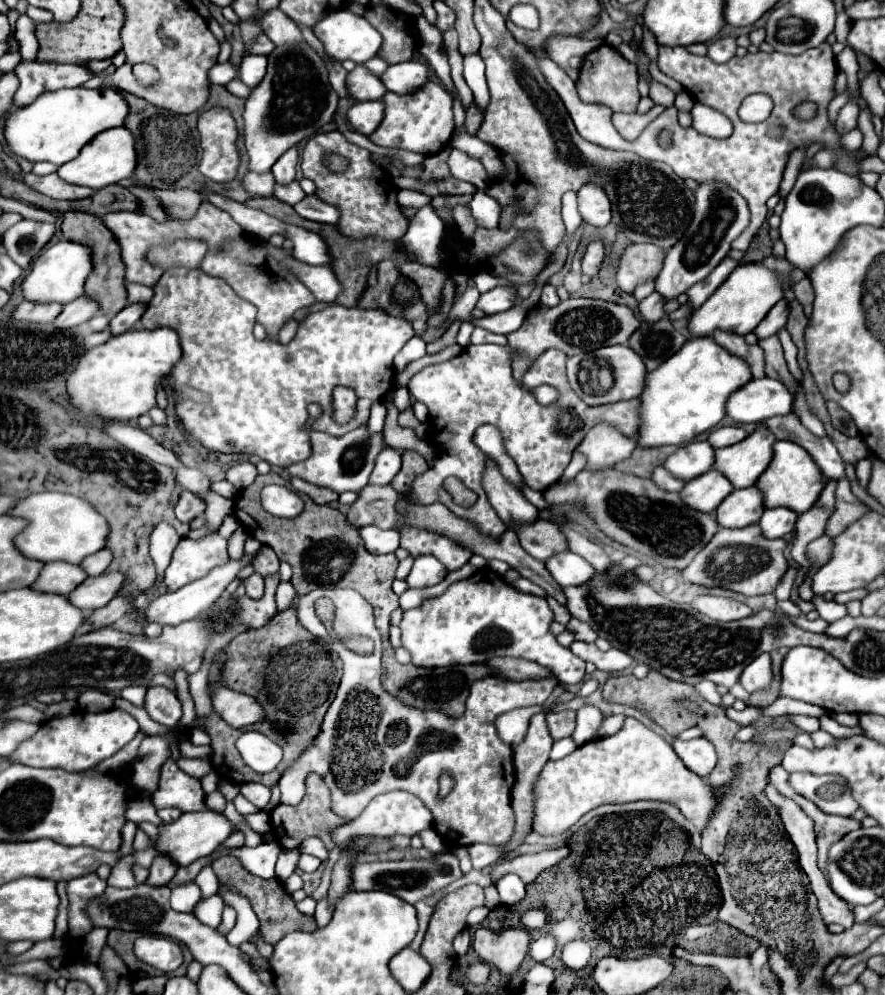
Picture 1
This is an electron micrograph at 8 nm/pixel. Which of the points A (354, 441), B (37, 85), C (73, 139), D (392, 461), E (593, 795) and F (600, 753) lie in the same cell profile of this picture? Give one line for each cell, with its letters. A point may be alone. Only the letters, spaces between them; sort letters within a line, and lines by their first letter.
A
B
C
D
E F

